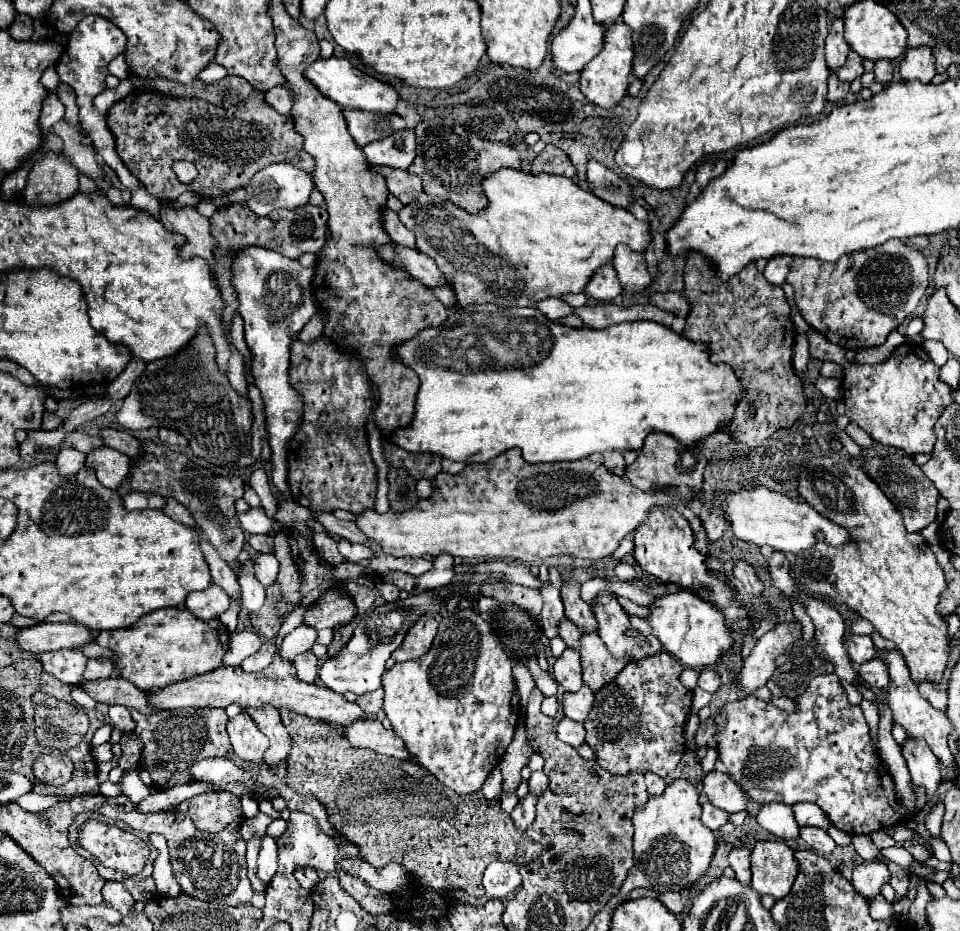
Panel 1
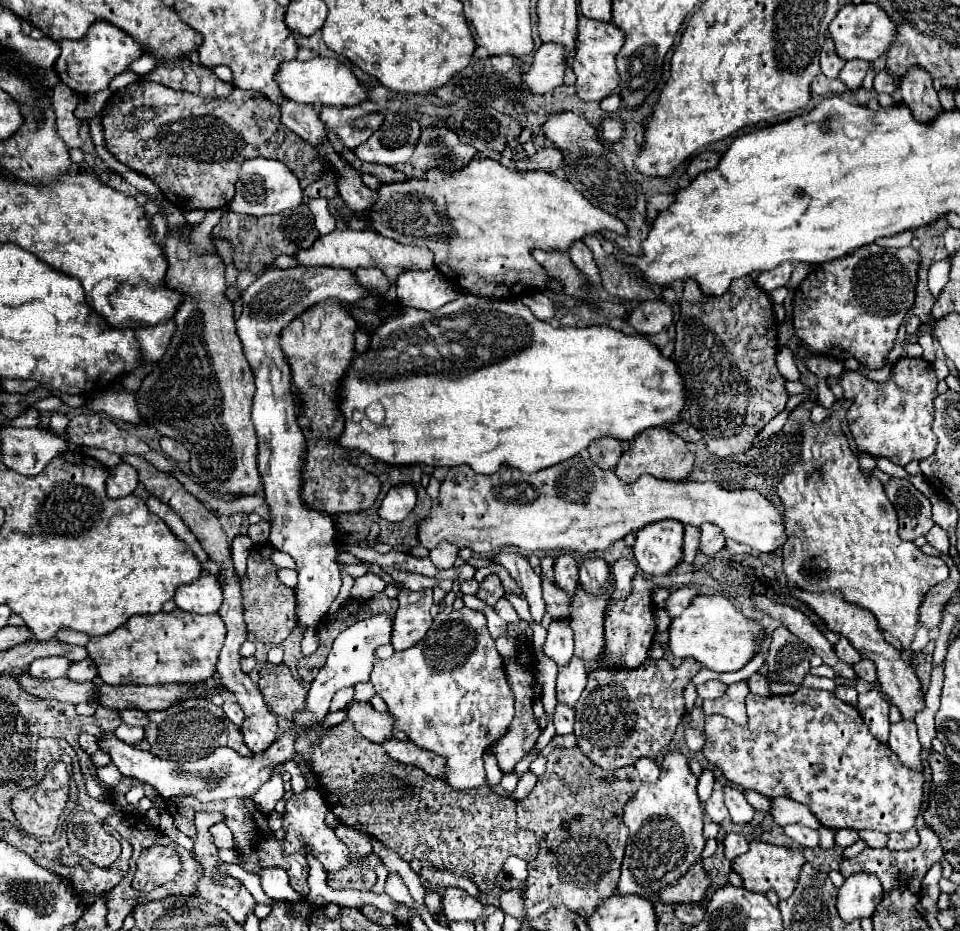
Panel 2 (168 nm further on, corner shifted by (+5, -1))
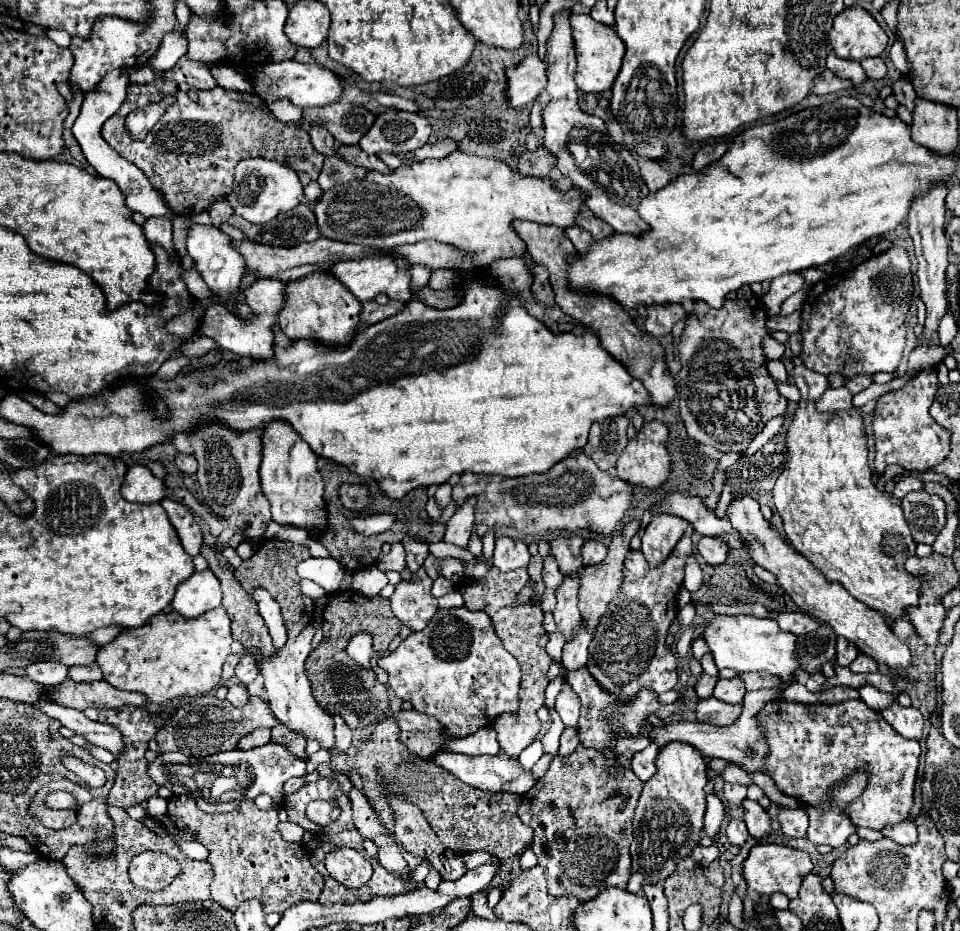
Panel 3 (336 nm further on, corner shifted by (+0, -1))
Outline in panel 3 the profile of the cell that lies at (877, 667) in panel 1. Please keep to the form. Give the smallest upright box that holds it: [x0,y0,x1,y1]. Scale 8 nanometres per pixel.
[848,655,878,673]

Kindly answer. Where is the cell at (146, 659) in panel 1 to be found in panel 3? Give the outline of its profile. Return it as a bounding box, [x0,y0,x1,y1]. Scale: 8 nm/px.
[96,607,230,705]

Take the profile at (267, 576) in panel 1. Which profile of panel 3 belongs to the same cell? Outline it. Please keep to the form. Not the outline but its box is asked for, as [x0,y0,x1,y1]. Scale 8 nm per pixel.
[300,579,328,599]

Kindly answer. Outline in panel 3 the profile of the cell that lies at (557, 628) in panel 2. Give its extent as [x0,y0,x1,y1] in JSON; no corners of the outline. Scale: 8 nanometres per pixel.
[554,575,580,639]

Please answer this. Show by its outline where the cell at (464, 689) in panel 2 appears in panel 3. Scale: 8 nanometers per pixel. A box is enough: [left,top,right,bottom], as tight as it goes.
[378,607,520,739]

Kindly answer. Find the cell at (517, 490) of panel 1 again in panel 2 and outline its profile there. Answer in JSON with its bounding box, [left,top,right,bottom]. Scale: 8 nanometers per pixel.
[417,455,787,557]

